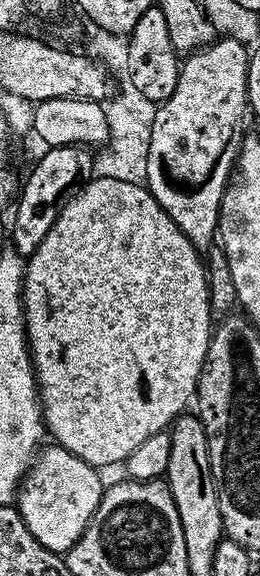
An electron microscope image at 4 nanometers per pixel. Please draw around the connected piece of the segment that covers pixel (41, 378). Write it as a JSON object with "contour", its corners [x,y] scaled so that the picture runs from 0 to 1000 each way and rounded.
{"contour":[[[358,307],[277,345],[227,359],[204,394],[173,415],[104,450],[92,464],[92,578],[108,590],[108,611],[123,616],[123,639],[138,646],[138,668],[154,686],[162,724],[212,773],[254,778],[300,799],[373,813],[473,806],[546,771],[546,764],[592,757],[592,750],[646,747],[662,734],[712,717],[719,698],[742,696],[769,649],[785,644],[785,622],[800,615],[800,592],[815,589],[823,564],[808,552],[800,526],[800,477],[773,436],[638,375],[638,368],[592,347],[565,321],[469,318],[462,313]]]}

